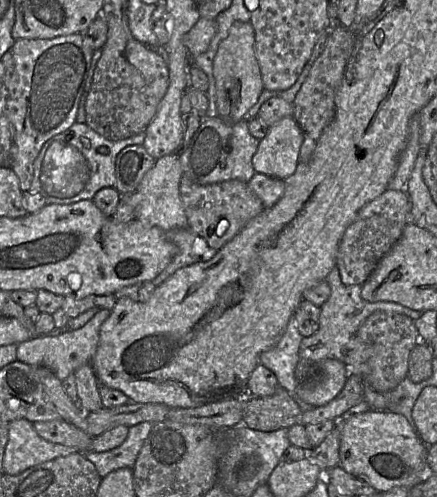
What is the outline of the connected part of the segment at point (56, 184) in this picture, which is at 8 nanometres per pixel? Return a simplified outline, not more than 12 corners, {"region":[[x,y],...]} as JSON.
{"region":[[75,122],[48,140],[28,192],[47,204],[115,187],[116,156],[145,132],[112,141]]}

